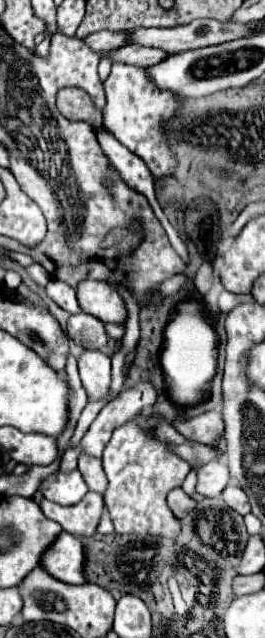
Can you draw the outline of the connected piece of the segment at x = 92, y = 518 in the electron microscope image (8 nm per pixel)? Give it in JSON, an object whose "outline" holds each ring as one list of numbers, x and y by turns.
{"outline":[[85,494,85,498,73,506,59,506,49,500,41,502,43,514,61,524,61,528,73,536,93,536,103,508,105,504,101,494]]}

